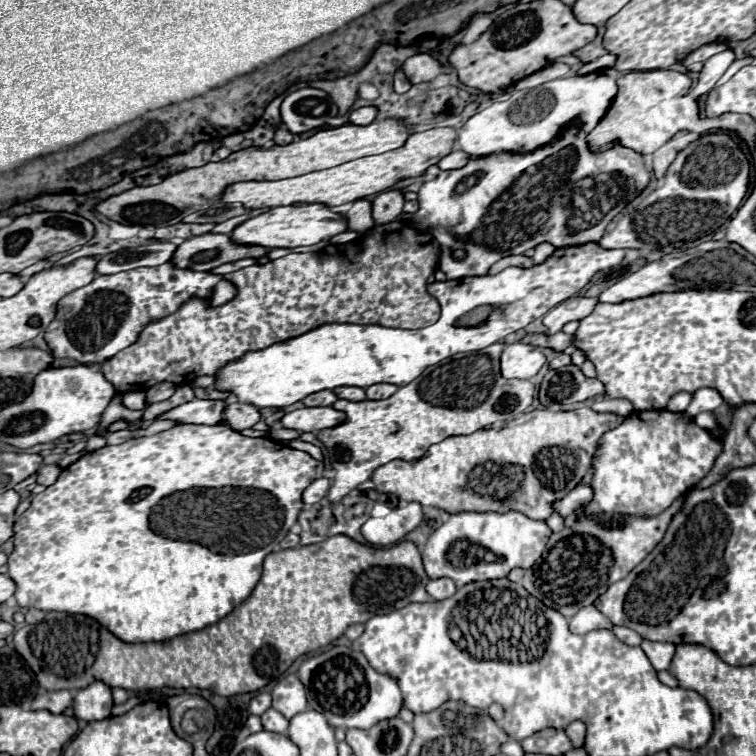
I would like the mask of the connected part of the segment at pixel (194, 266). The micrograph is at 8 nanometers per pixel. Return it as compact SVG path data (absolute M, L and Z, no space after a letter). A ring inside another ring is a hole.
M201 234L181 242L173 252L171 264L175 268L209 272L225 262L235 262L239 258L261 258L265 254L267 248L233 244L227 234Z

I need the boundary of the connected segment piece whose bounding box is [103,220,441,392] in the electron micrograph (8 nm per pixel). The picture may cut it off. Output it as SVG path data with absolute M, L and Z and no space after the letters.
M395 220L395 222L389 222L389 226L373 226L371 230L367 230L365 234L361 234L355 242L349 244L341 244L341 246L327 246L319 252L307 252L307 254L287 254L283 258L277 258L277 260L269 260L267 264L253 264L253 266L247 266L247 268L241 268L237 272L231 272L227 276L223 276L225 280L229 280L235 288L237 288L237 294L233 300L225 302L223 306L211 306L209 304L209 298L189 298L189 302L185 302L185 306L181 306L181 310L157 320L157 322L149 322L149 326L145 326L145 330L141 330L137 342L133 346L127 346L125 350L117 352L113 358L105 360L103 364L103 374L105 378L115 386L117 392L131 392L131 390L147 390L151 388L153 384L159 384L159 382L171 382L175 386L181 386L181 384L191 384L193 378L197 376L205 376L205 374L215 374L223 364L231 362L231 360L237 360L239 356L243 356L245 352L249 350L261 350L261 348L267 348L275 342L283 342L283 340L289 340L289 338L295 338L299 334L305 334L321 324L329 324L329 322L351 322L351 324L379 324L379 326L389 326L389 328L423 328L423 326L429 326L433 322L437 322L439 318L439 302L435 302L435 298L427 292L427 278L439 268L439 256L441 256L441 248L437 246L437 240L429 234L429 232L419 232L417 228L413 228L409 222L401 222L401 220Z

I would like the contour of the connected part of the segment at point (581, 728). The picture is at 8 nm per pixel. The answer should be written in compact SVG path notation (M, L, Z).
M574 721L566 727L565 731L572 742L573 748L579 748L584 745L586 726L583 722Z

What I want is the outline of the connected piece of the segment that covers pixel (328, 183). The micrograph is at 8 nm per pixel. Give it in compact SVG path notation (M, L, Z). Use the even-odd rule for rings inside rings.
M431 128L419 134L411 134L407 142L391 152L365 156L359 160L351 160L327 170L309 172L297 178L285 178L275 182L237 182L227 186L221 194L221 202L239 202L245 208L273 208L273 206L291 206L291 204L325 204L339 206L345 202L353 202L357 198L367 198L379 192L389 190L401 178L421 176L429 164L437 164L443 156L453 150L453 142L457 132L453 128Z

